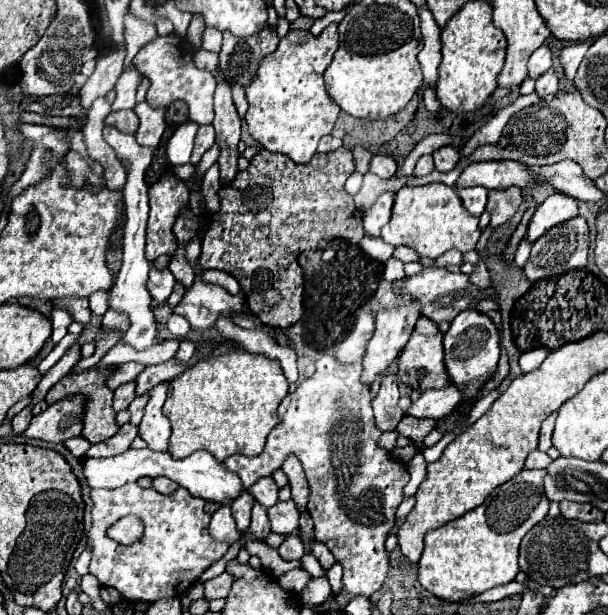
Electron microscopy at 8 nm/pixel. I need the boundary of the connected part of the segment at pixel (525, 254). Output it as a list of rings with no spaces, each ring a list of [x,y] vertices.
[[[523,237],[523,241],[521,241],[519,247],[517,247],[517,253],[515,253],[515,261],[517,261],[519,267],[523,267],[525,261],[529,259],[529,251],[531,251],[531,245],[529,245],[529,241]]]

